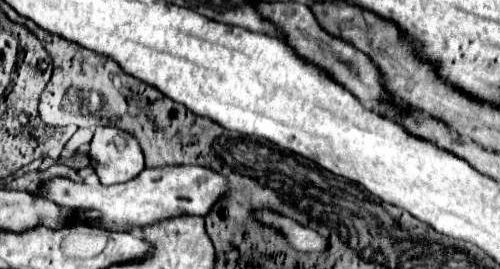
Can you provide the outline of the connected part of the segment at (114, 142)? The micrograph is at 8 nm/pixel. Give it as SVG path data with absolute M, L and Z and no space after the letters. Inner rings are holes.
M100 126L90 142L90 158L104 164L96 174L102 184L120 184L144 170L144 156L134 136L120 128Z

